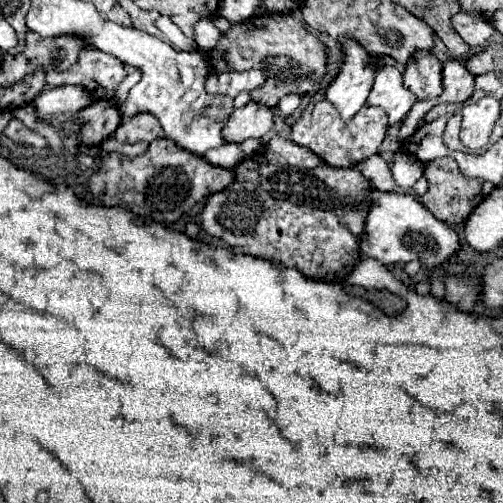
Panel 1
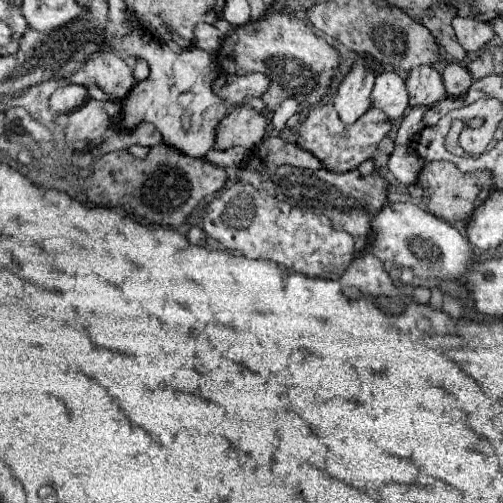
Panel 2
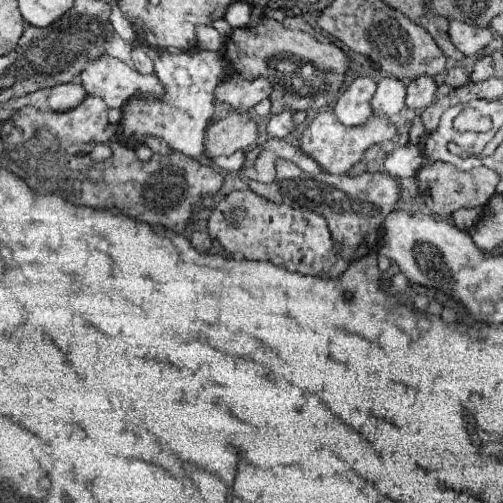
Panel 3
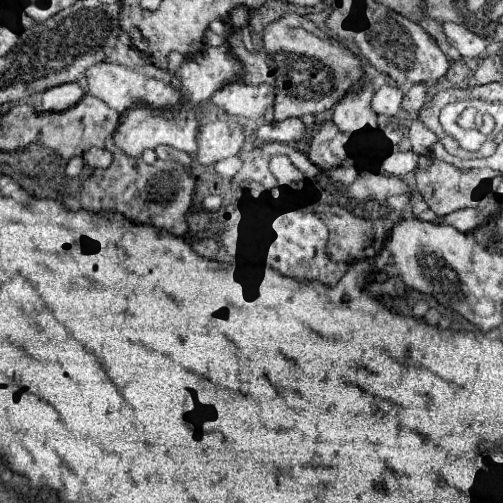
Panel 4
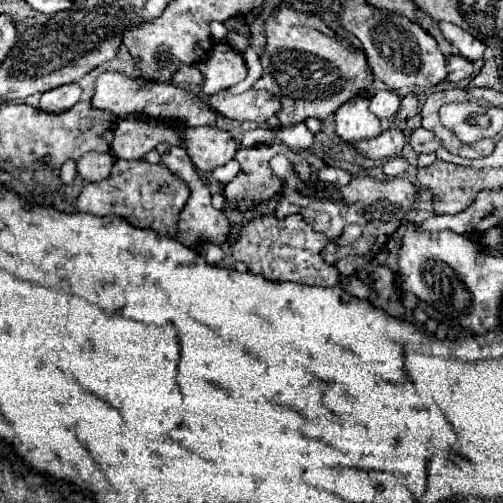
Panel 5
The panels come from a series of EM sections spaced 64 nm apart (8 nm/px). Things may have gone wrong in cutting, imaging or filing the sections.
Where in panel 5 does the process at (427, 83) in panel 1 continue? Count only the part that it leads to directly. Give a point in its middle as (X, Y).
(410, 105)

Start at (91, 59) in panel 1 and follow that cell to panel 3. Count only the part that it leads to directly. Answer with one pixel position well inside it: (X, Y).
(107, 78)

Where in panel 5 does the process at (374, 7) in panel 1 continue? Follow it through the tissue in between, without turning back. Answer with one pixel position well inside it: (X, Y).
(402, 55)

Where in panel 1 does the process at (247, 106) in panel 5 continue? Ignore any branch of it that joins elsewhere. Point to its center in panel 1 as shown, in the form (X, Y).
(231, 84)

